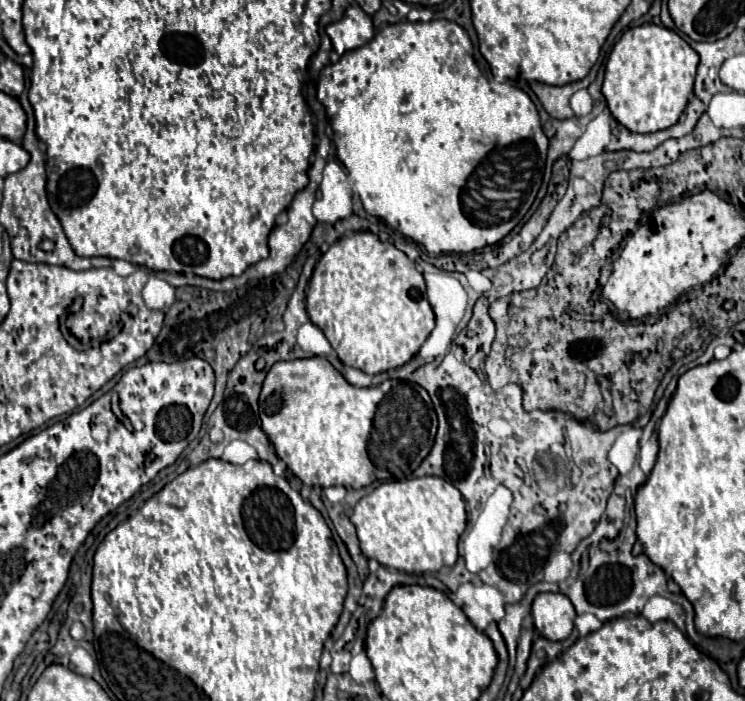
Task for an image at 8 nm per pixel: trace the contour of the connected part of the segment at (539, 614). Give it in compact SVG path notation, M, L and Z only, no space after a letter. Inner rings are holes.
M540 593L532 603L532 619L536 631L548 641L562 641L572 633L574 607L568 597L556 593Z

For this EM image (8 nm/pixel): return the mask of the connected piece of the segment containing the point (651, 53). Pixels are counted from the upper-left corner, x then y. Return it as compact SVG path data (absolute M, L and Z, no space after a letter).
M644 23L624 31L614 45L602 93L610 113L632 133L654 133L672 127L688 105L698 69L698 53L674 31L664 25Z

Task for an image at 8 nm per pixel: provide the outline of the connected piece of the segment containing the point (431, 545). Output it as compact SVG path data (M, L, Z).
M430 475L380 483L356 503L350 519L368 559L406 573L436 573L442 567L452 567L458 559L458 539L466 527L460 491L452 483Z

